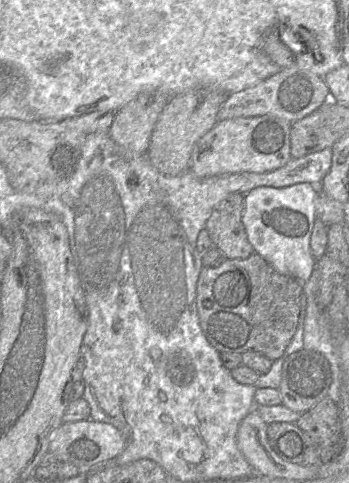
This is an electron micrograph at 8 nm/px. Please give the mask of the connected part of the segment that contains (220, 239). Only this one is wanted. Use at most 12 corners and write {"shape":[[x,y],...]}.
{"shape":[[244,195],[218,203],[205,230],[227,259],[254,253]]}

